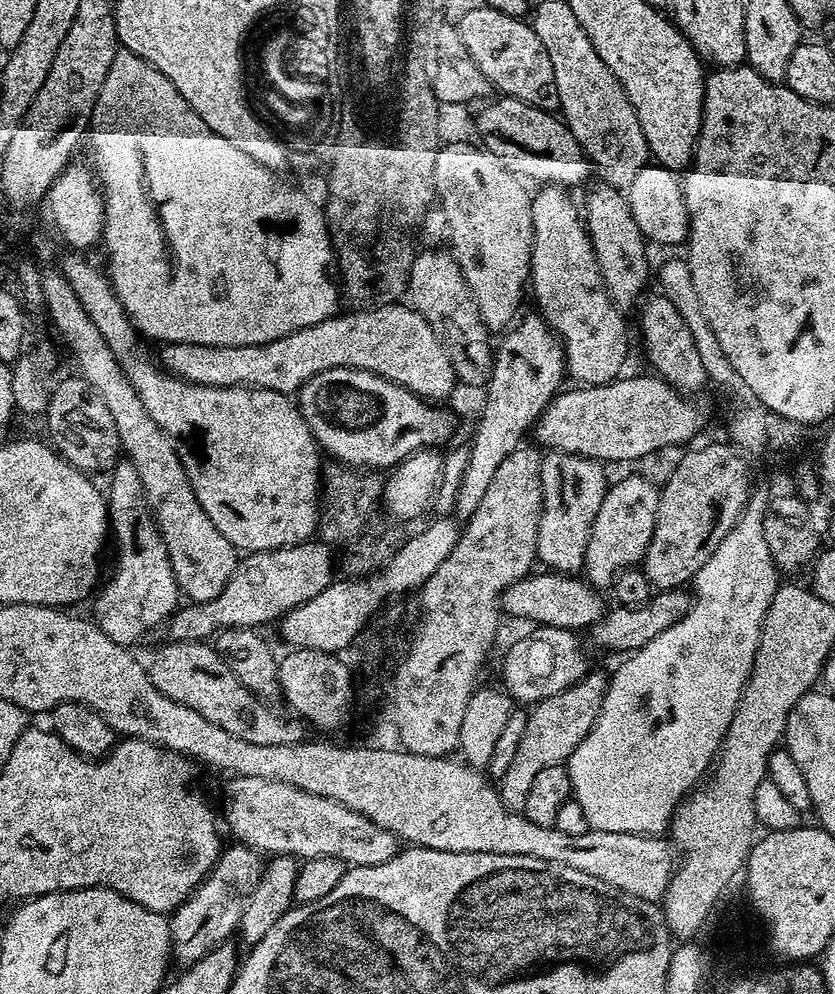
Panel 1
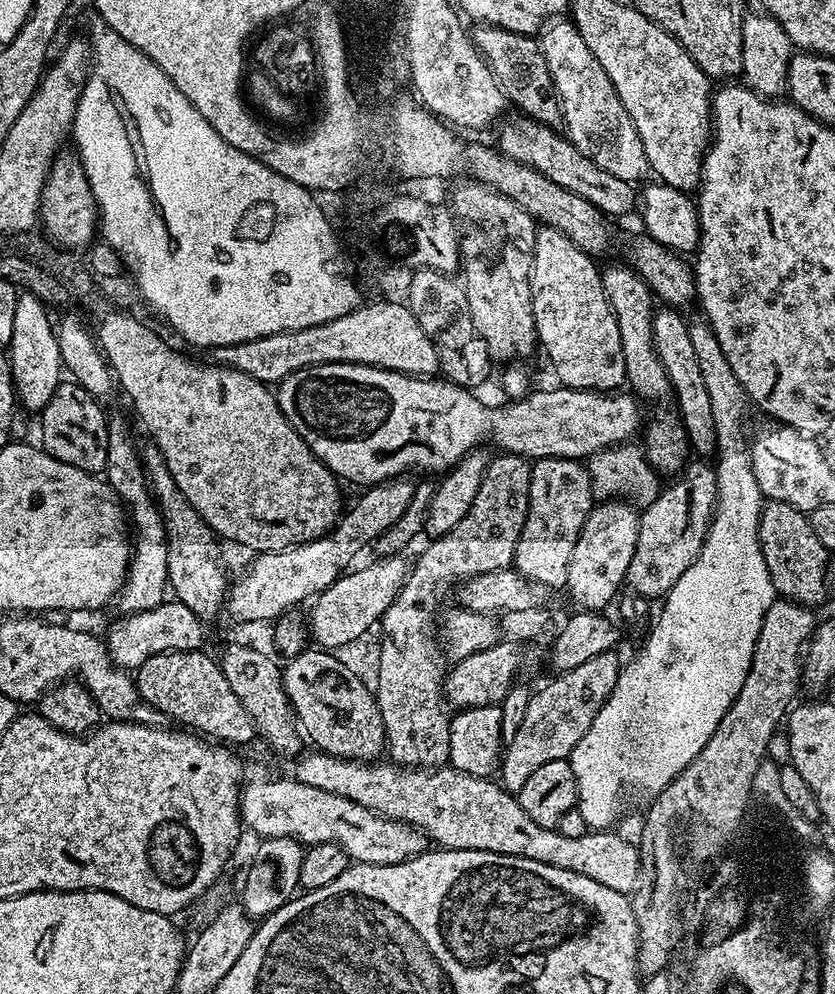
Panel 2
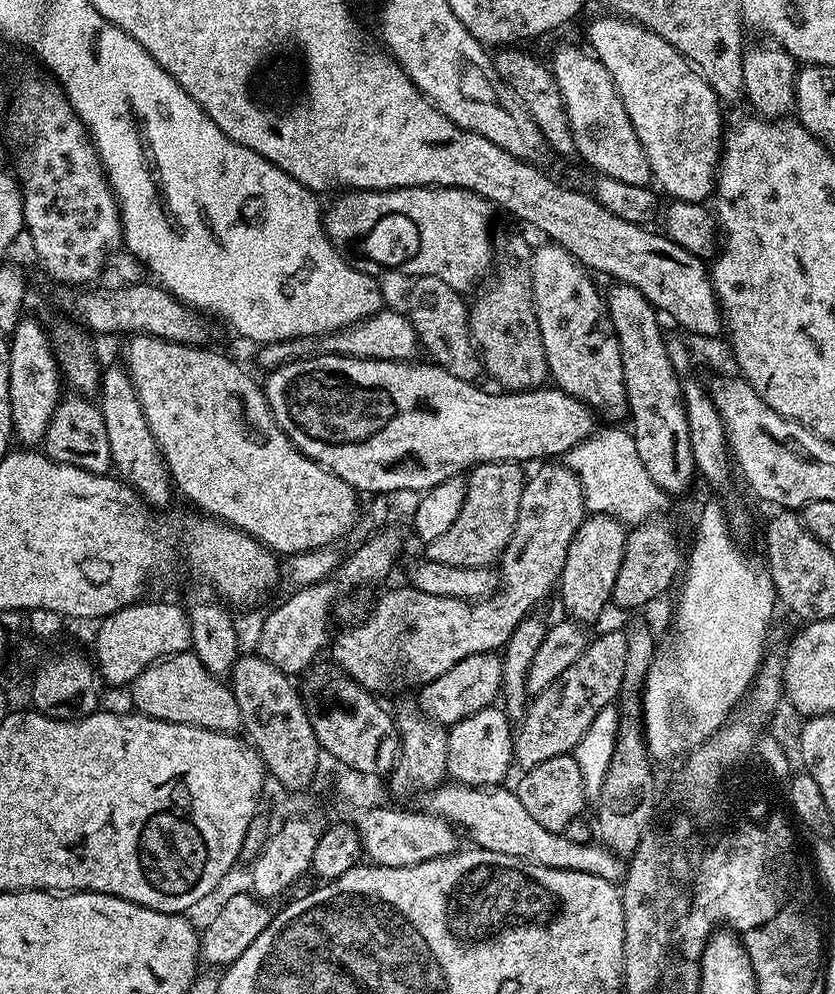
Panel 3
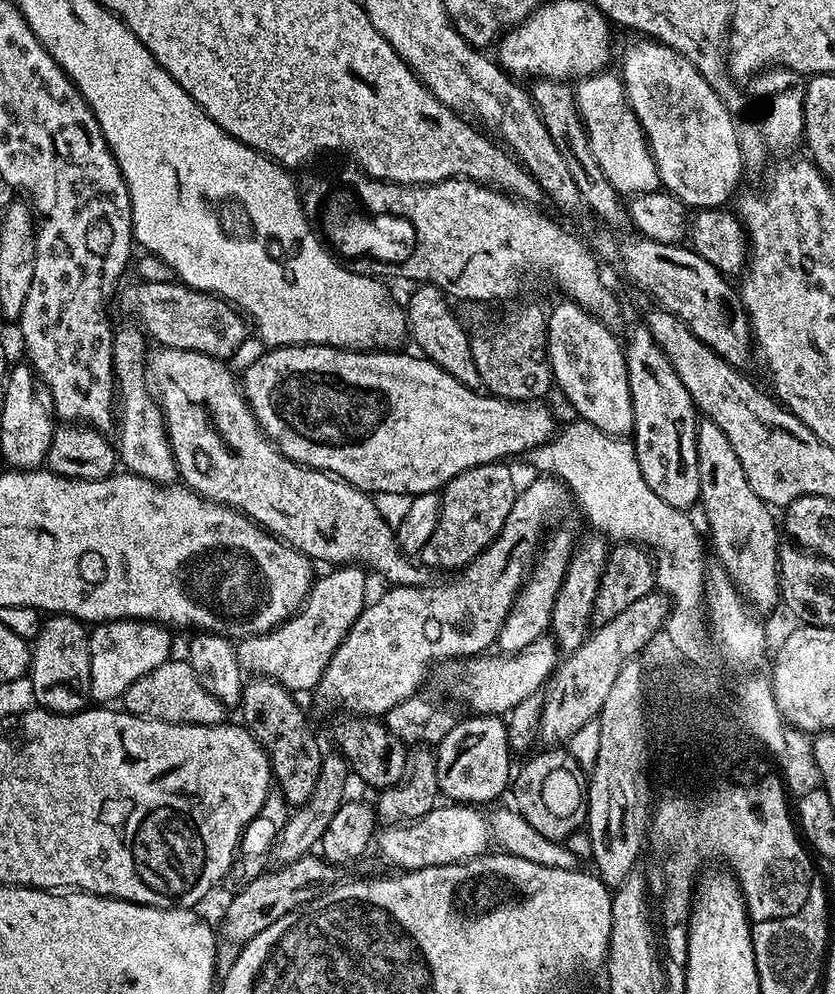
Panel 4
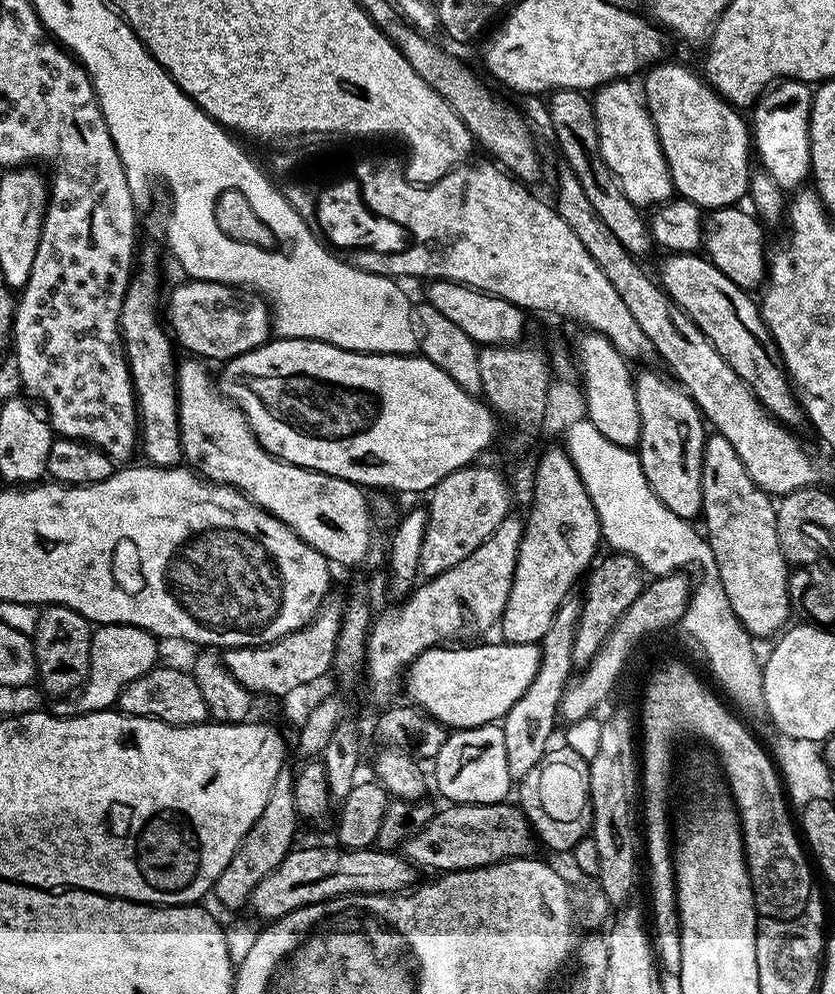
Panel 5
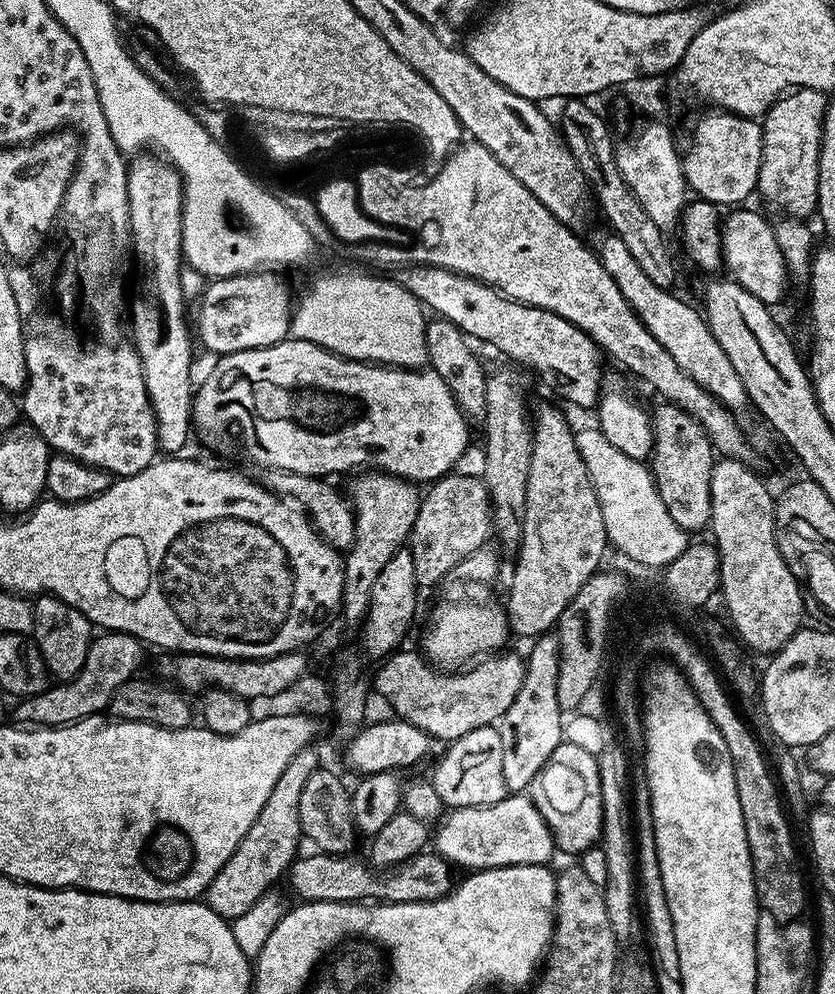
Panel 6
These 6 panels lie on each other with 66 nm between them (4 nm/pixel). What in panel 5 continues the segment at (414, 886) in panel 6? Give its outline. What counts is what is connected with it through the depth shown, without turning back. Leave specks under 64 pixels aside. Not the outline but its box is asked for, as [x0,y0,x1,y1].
[250,846,417,922]

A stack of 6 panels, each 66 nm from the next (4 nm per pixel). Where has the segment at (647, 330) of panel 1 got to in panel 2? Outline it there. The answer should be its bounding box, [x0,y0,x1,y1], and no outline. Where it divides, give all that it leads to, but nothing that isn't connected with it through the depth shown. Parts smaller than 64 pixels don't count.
[653,306,716,458]

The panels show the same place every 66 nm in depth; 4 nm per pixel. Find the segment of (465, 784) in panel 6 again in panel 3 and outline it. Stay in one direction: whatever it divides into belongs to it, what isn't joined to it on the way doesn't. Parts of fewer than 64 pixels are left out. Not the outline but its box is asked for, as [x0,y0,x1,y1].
[447,706,514,788]

